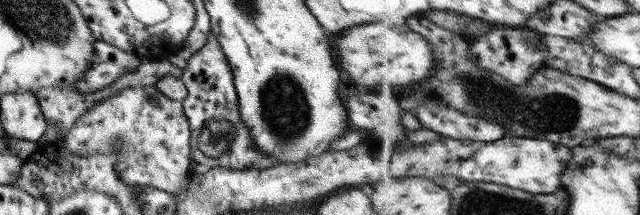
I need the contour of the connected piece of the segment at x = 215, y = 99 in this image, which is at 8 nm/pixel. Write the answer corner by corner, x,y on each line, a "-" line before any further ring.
210,30
205,44
192,55
179,76
186,88
186,95
181,104
190,130
191,163
201,169
211,167
266,169
276,166
275,162
278,160
274,160
269,154
259,152
252,145
249,131
239,120
230,65
227,65
218,40

